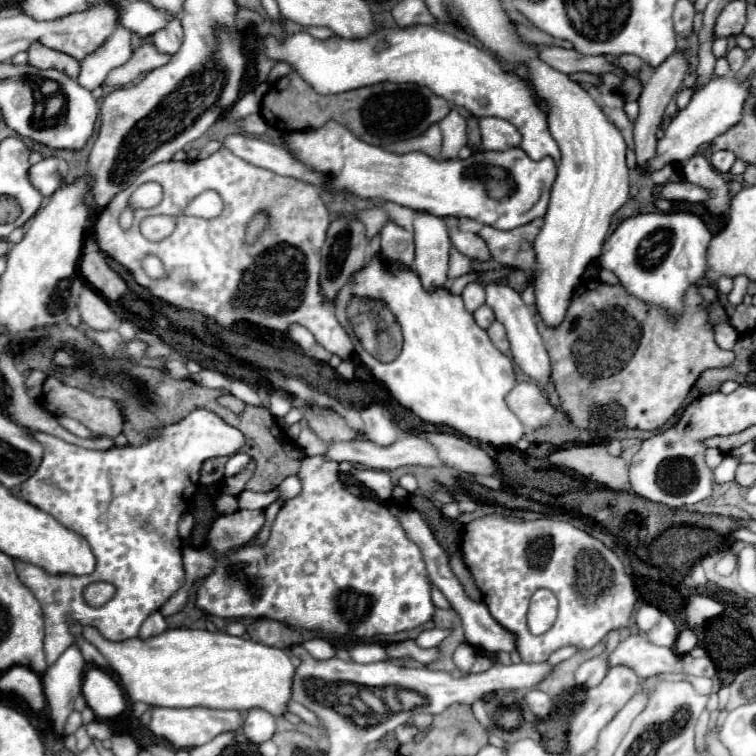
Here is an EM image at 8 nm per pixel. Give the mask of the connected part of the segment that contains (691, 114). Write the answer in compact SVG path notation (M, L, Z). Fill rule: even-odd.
M711 79L707 85L699 87L695 91L691 103L685 109L681 109L667 125L663 139L657 141L655 157L651 161L647 161L647 165L645 165L645 173L659 171L661 167L665 167L669 163L687 161L689 157L693 157L697 153L697 149L701 145L711 143L717 135L731 129L741 119L741 109L747 99L749 85L751 85L751 79L747 79L743 83L739 83L735 79Z

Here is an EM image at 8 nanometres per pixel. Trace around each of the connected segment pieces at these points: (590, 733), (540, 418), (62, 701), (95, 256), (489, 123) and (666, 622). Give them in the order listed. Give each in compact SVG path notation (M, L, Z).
M615 665L607 671L605 679L597 685L597 687L589 687L585 689L585 697L583 697L583 705L581 711L571 719L571 729L569 729L569 753L571 755L583 755L587 751L591 751L597 743L597 735L599 731L617 715L617 711L623 709L623 705L637 693L639 689L639 681L641 677L637 673L631 673L631 669L627 669L625 665Z
M519 381L505 397L505 401L507 407L519 417L519 421L529 429L547 425L555 413L555 407L549 403L543 391L531 381Z
M71 645L43 675L43 691L47 697L47 705L51 709L53 727L59 735L63 735L63 725L73 711L73 701L81 695L85 661L81 651Z
M89 237L85 243L85 253L81 257L79 271L87 279L87 283L91 287L95 287L109 301L121 299L123 293L127 291L125 281L105 263L105 259L103 259L93 237Z
M481 117L479 127L483 135L483 149L487 151L505 151L521 145L521 133L505 119Z
M663 615L659 625L655 629L651 629L649 633L649 641L655 643L655 645L663 645L663 647L675 647L675 641L677 641L677 627L675 623L671 621L669 615Z

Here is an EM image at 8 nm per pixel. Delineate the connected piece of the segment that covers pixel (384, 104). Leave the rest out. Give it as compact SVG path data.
M289 73L277 79L271 85L269 93L263 97L261 105L261 115L265 117L265 121L283 133L319 129L327 121L339 121L355 137L359 127L359 139L377 147L419 137L431 125L439 123L449 111L451 107L443 97L437 97L435 93L431 93L431 89L415 83L377 83L347 93L319 95L297 73Z

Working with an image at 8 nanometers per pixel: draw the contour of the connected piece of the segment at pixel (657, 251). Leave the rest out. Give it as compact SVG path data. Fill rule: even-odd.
M639 213L619 223L613 235L603 245L599 263L603 269L613 271L619 283L637 299L665 307L671 313L683 309L685 291L695 285L707 271L707 245L711 231L699 215L677 213ZM659 231L669 231L669 237L655 237Z

